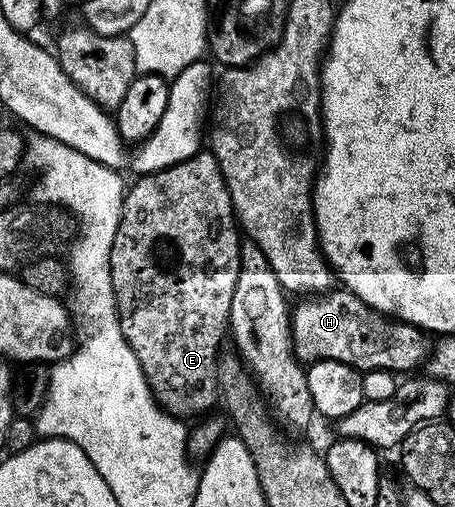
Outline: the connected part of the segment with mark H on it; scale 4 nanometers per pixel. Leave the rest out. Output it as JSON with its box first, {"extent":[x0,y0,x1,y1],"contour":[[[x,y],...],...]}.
{"extent":[292,291,426,374],"contour":[[[337,291],[313,294],[308,297],[310,300],[301,300],[294,308],[292,305],[292,342],[299,349],[302,365],[308,366],[316,360],[334,360],[356,368],[362,374],[375,370],[394,374],[412,373],[413,366],[426,355],[426,333],[406,320],[377,312],[364,304],[354,292]]]}

